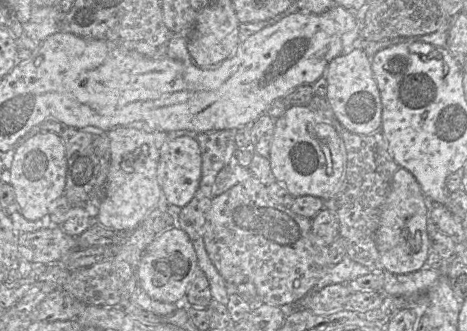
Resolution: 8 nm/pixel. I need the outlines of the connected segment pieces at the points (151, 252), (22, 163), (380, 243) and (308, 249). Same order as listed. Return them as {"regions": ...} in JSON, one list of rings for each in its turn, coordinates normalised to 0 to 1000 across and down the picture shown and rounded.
{"regions":[[[[383,686],[360,689],[308,758],[296,804],[296,861],[336,909],[388,918],[424,816],[420,758],[400,704]]],[[[84,399],[34,447],[19,508],[19,556],[39,616],[39,640],[58,665],[103,662],[107,616],[137,589],[143,486],[126,405]]],[[[854,505],[839,535],[805,701],[805,737],[824,819],[891,822],[910,807],[921,761],[914,665],[921,613],[880,520]]],[[[542,532],[456,598],[439,674],[437,737],[448,779],[493,873],[531,846],[546,864],[552,915],[602,931],[638,918],[713,804],[702,801],[702,746],[677,737],[666,662],[585,604],[572,562]]]]}

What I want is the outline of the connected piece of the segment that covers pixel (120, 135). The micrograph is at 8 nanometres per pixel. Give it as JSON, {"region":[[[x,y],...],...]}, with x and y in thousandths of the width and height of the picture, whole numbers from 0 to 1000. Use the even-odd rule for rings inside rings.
{"region":[[[248,384],[231,396],[229,408],[236,426],[236,502],[223,592],[203,665],[229,692],[276,701],[298,683],[343,607],[351,610],[336,541],[336,498],[343,450],[364,405]]]}

